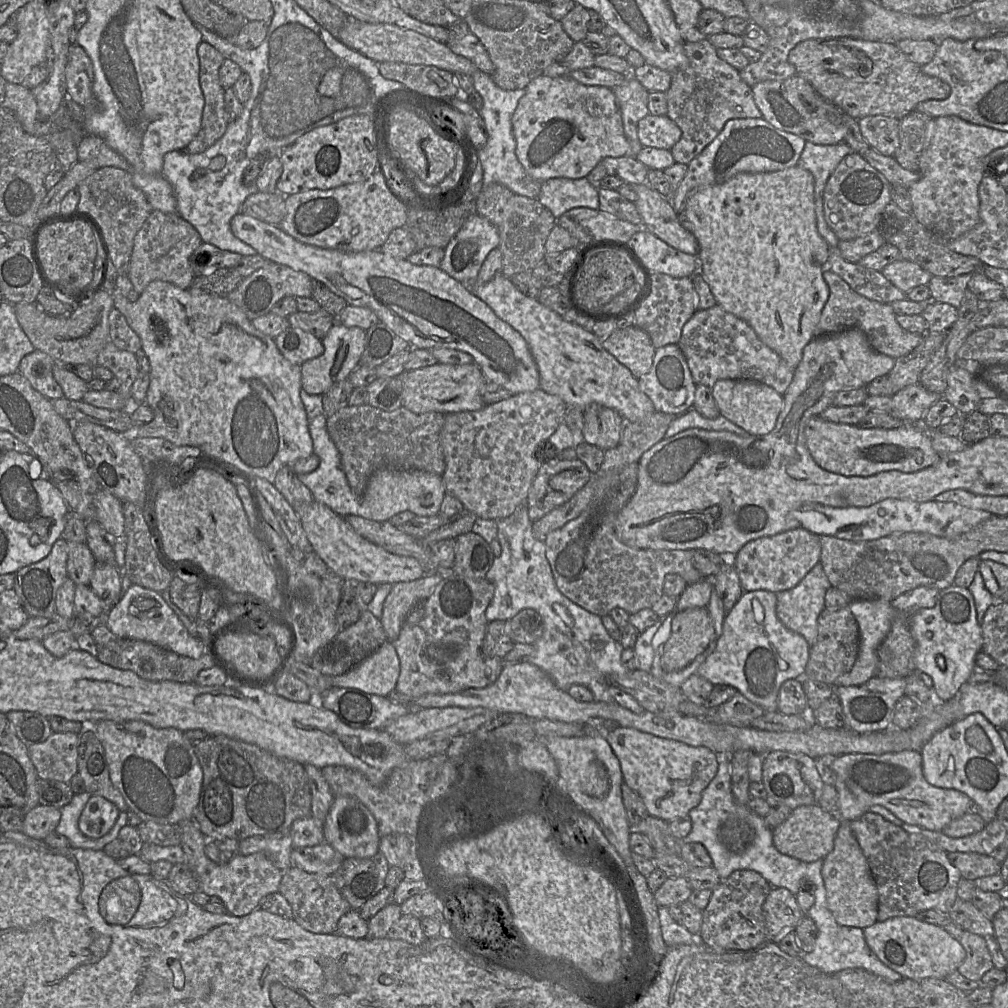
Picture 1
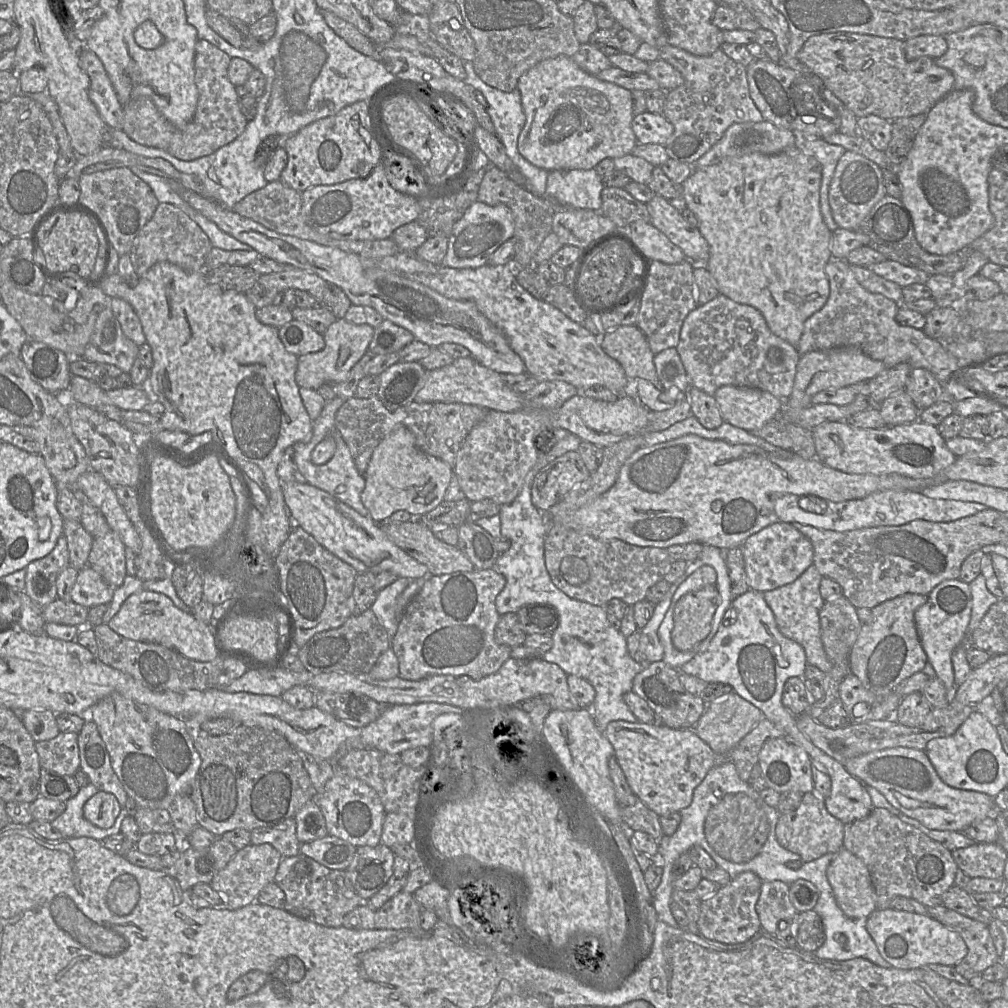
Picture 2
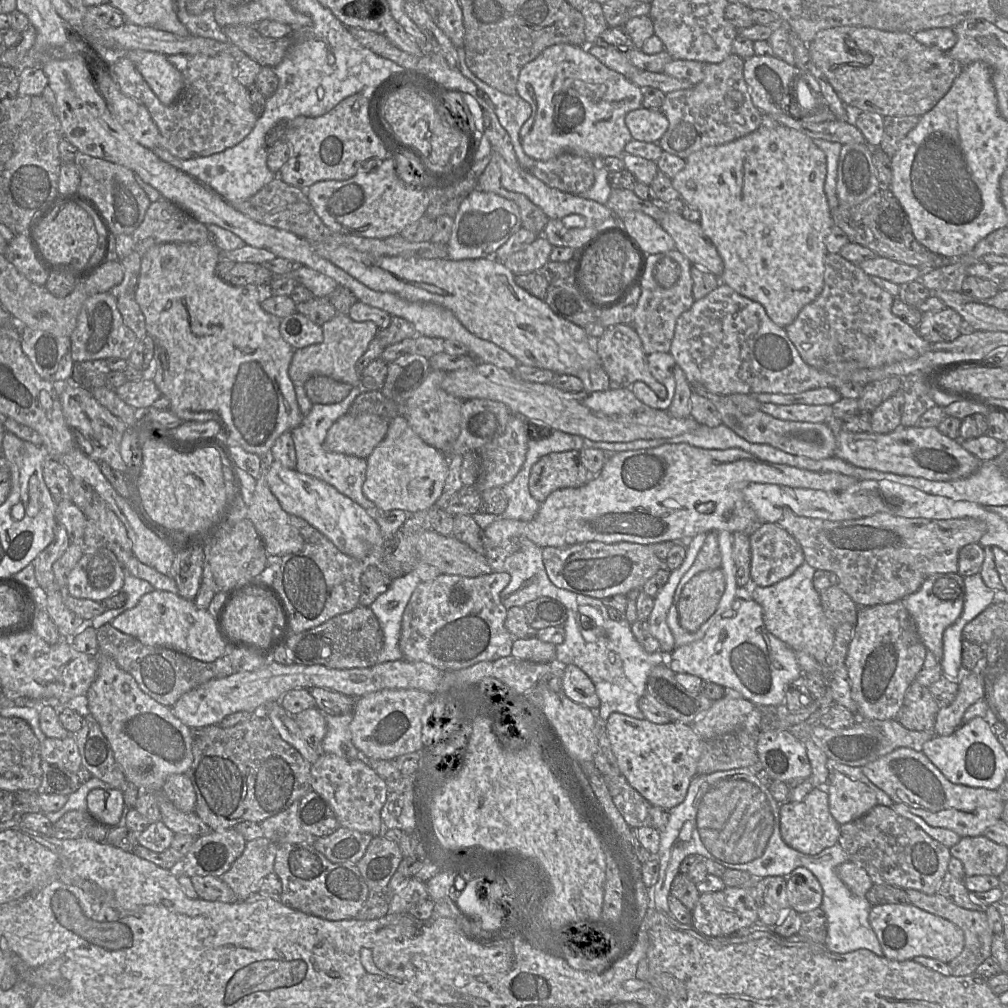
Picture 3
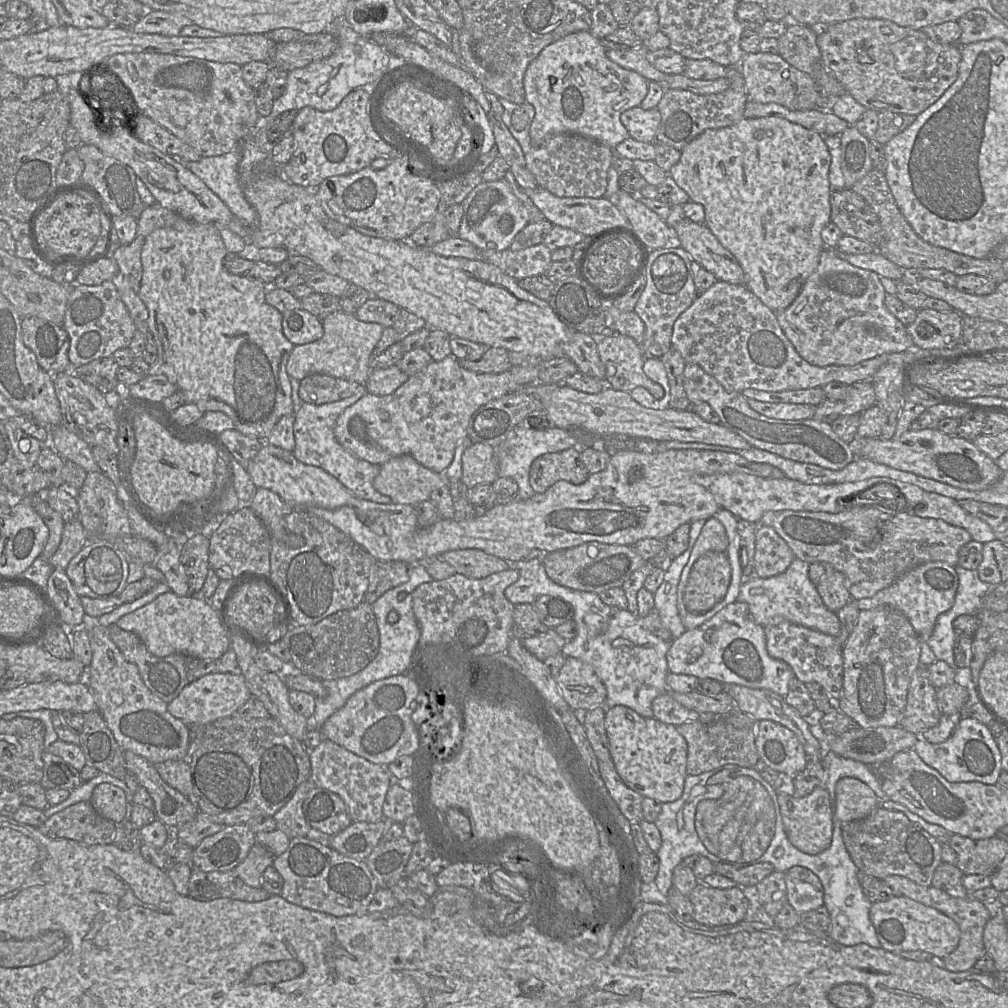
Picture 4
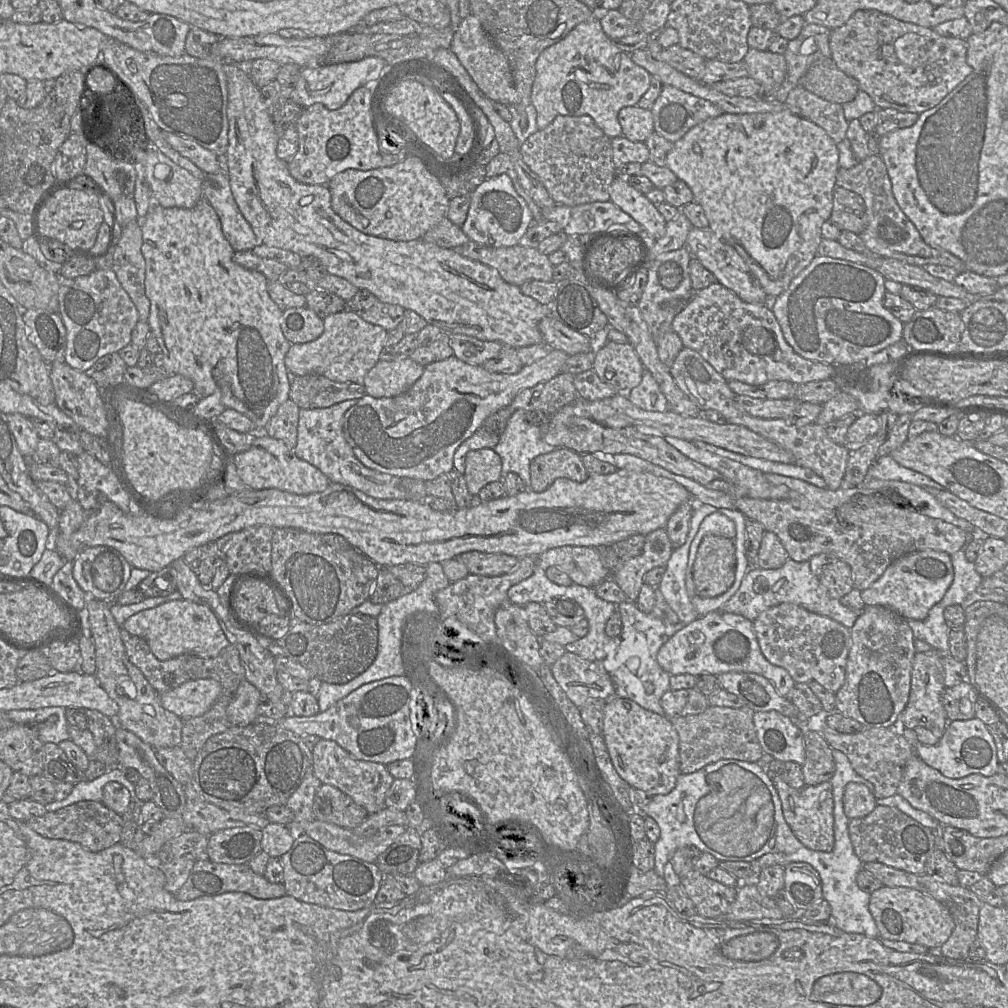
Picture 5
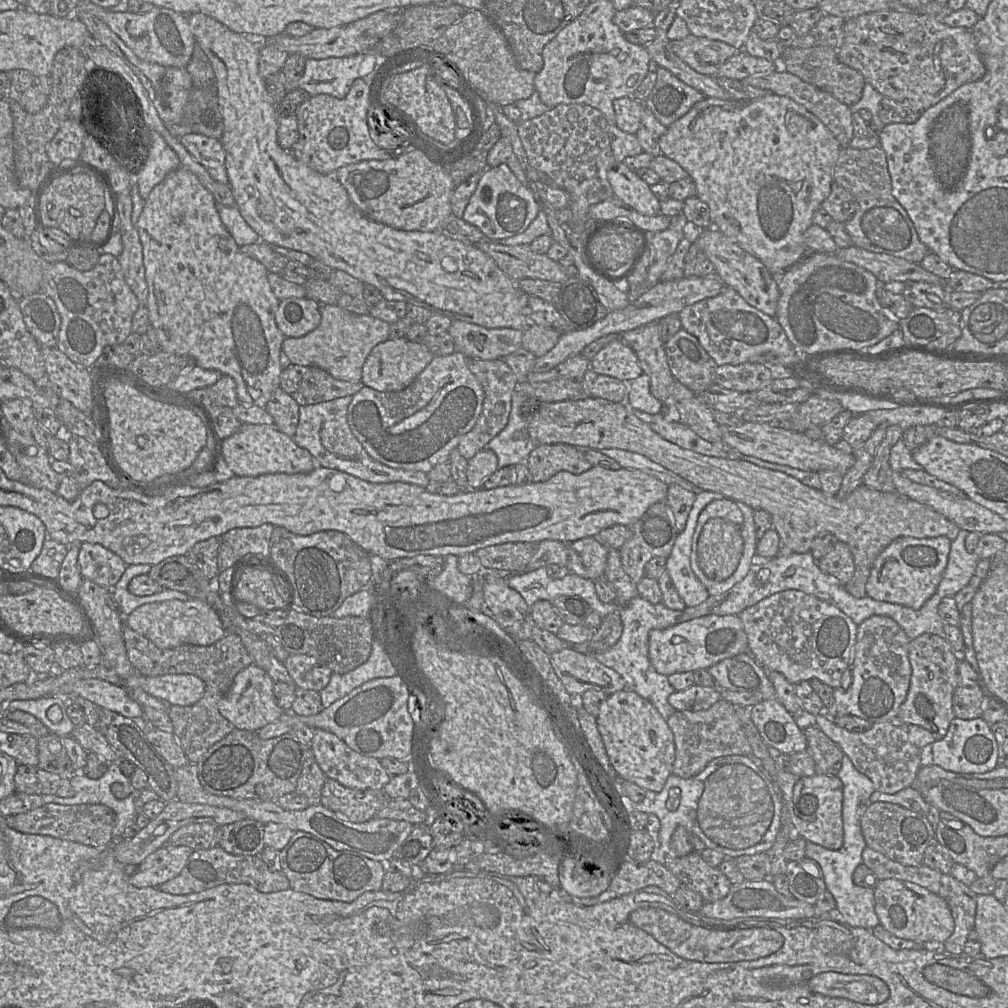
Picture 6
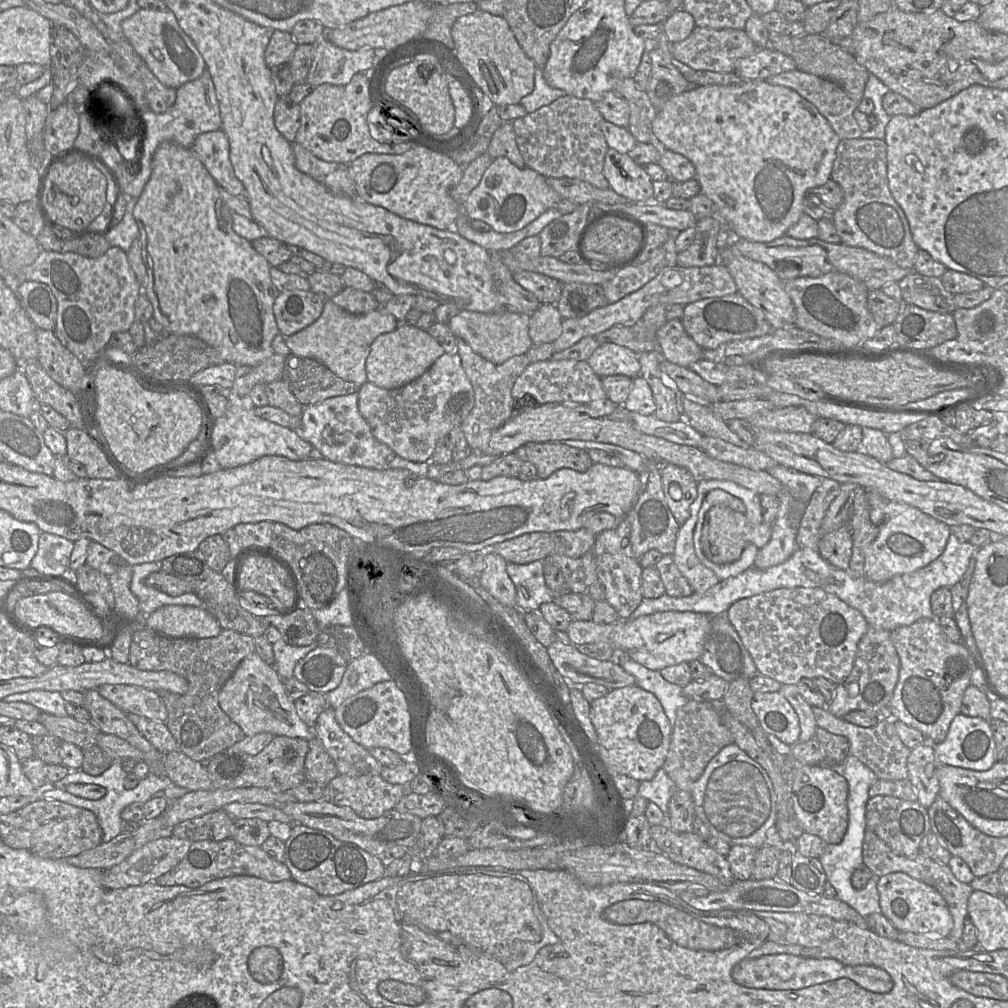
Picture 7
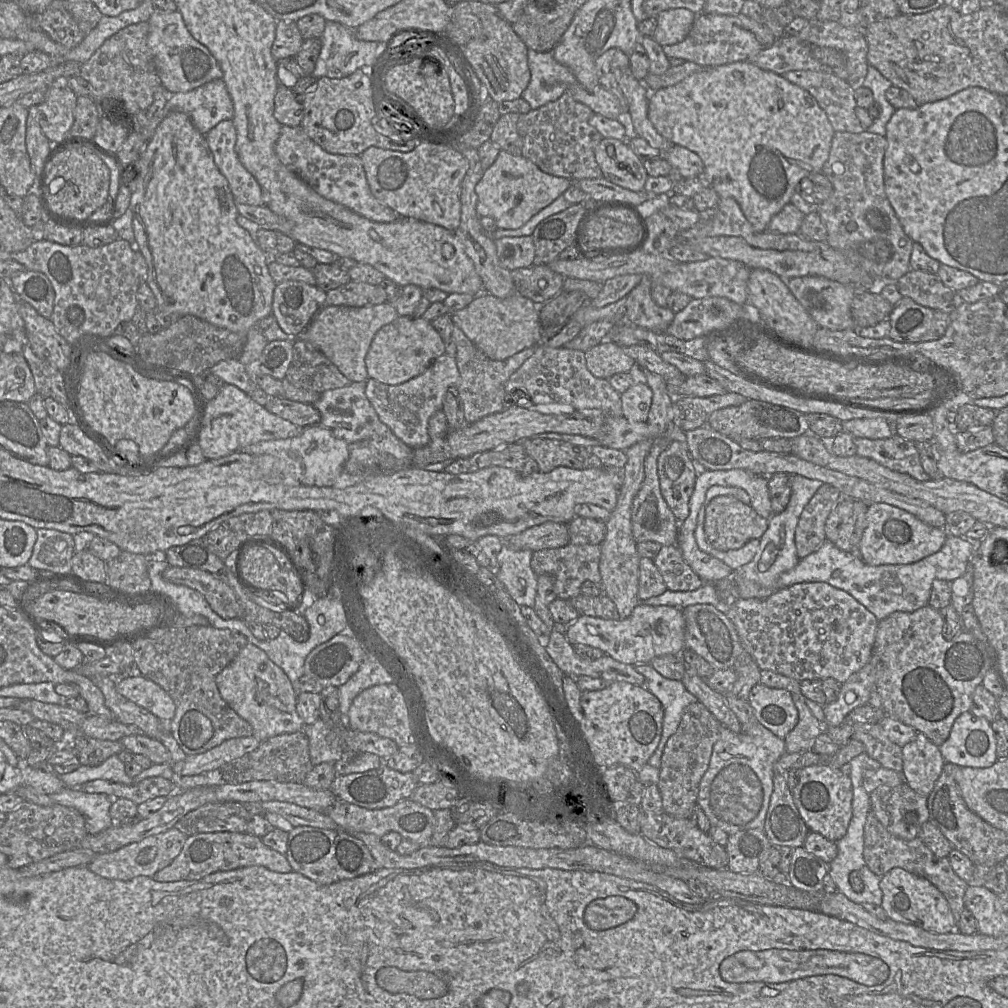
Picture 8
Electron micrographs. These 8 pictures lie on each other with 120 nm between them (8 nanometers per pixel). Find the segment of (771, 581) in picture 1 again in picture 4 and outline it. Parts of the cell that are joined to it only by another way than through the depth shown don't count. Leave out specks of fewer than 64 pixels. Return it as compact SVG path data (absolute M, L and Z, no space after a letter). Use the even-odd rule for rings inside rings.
M758 525L755 536L754 575L769 578L787 570L795 555L769 526Z

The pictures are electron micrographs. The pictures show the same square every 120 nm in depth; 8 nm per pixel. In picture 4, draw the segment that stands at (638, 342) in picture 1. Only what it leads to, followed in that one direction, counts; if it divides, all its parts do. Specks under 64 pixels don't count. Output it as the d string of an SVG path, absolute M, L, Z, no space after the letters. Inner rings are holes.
M615 333L605 337L597 345L597 351L604 367L606 386L626 392L641 386L656 399L664 396L663 387L644 373L646 355L633 338Z

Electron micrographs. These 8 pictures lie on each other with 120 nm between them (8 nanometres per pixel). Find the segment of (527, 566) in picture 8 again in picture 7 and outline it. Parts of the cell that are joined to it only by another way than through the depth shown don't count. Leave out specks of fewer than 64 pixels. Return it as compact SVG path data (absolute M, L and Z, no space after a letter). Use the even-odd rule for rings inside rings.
M540 560L524 565L507 563L507 574L516 588L516 607L523 613L538 612L543 603L560 597L545 584L544 564Z

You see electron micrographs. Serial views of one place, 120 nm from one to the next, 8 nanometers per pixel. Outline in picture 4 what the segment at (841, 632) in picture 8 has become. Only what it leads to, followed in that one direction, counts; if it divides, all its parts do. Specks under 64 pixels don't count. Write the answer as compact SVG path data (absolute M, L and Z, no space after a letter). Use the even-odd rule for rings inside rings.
M782 621L776 625L764 627L768 654L788 664L795 678L804 684L820 684L835 703L842 696L843 688L843 646L835 636Z

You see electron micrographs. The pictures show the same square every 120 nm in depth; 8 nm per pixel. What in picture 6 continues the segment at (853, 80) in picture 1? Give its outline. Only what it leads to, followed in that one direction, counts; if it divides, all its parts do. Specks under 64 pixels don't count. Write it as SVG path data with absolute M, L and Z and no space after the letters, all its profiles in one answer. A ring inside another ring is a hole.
M888 9L846 20L837 53L884 97L918 112L986 73L972 29L951 27L938 17L917 11Z

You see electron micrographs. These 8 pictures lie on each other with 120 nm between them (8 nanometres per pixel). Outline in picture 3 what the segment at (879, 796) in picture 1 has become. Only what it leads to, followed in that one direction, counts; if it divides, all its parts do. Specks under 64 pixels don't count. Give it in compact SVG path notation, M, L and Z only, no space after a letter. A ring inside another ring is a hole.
M897 748L862 767L864 775L894 803L921 817L929 826L949 829L960 837L976 837L998 820L1004 803L997 790L974 788L948 781L922 751Z

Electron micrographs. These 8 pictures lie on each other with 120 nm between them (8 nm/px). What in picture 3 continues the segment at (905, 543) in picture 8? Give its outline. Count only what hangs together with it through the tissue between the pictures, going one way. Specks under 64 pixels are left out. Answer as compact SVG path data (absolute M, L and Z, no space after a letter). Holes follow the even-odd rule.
M936 573L929 576L916 592L901 600L916 626L921 642L938 662L943 657L943 632L960 617L964 597L962 576L958 573Z

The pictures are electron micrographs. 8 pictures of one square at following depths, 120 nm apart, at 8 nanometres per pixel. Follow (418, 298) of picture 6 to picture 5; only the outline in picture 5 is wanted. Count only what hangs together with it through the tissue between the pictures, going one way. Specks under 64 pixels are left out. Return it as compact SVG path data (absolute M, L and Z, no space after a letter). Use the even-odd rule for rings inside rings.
M225 62L224 71L227 77L229 123L224 163L235 202L261 244L289 250L301 257L314 256L323 263L329 274L346 279L358 289L370 291L380 302L415 311L428 324L437 326L450 336L464 334L514 348L544 342L538 324L551 315L549 306L523 294L519 286L506 282L495 268L464 257L453 248L443 248L421 238L393 241L365 234L334 212L327 185L304 184L295 180L287 162L276 154L278 131L272 115L266 109L260 88L249 76L246 65Z

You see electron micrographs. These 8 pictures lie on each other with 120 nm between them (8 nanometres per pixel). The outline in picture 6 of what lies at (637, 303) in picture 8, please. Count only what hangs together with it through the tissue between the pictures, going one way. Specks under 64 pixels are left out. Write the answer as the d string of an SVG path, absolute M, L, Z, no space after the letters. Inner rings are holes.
M681 328L665 343L668 365L676 380L695 394L714 383L716 362L698 339Z

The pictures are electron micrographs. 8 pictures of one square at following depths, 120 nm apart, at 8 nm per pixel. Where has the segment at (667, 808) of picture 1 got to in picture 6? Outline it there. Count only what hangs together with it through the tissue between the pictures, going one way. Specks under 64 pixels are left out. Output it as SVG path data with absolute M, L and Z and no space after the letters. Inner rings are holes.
M623 689L601 703L596 723L617 774L645 790L660 792L673 772L675 740L667 720L656 707L636 692Z

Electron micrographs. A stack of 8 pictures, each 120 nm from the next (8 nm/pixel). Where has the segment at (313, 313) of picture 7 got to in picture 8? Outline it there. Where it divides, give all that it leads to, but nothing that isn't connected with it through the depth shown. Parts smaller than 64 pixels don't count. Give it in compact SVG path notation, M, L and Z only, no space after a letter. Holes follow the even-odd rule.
M301 281L276 284L272 314L280 328L289 336L298 336L319 315L326 292L316 285Z

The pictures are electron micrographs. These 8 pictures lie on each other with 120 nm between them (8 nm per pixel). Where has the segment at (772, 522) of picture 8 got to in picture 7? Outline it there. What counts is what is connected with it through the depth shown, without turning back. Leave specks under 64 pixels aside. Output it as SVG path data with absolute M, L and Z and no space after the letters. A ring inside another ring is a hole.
M777 465L766 470L771 476L778 479L783 489L778 494L779 510L775 521L771 525L771 538L768 543L758 549L754 560L754 567L766 569L785 562L796 550L796 535L799 528L800 520L811 499L813 492L821 484L823 478L805 474L782 465Z

